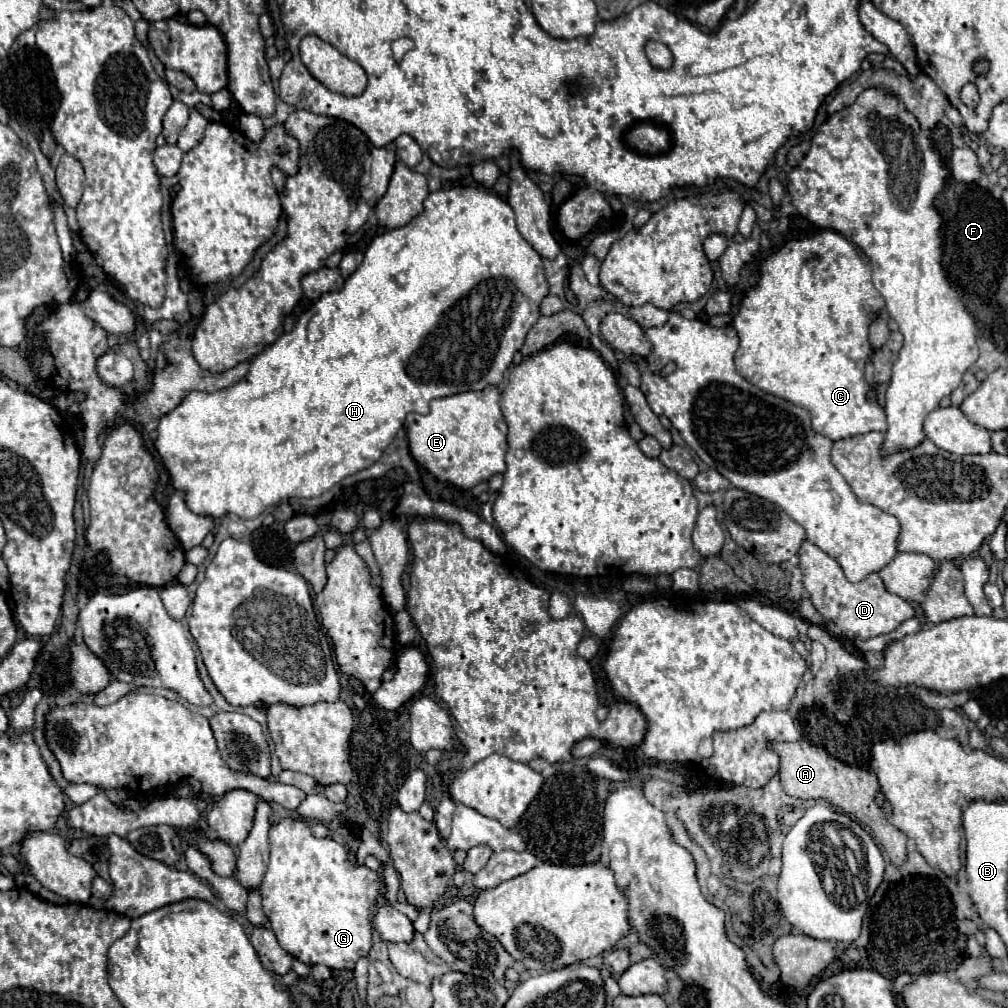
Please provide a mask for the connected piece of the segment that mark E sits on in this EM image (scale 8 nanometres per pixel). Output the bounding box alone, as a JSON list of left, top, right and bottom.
[405,386,507,488]

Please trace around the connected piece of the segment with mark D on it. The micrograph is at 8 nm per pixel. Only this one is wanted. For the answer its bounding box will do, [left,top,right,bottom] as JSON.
[799,542,915,640]

